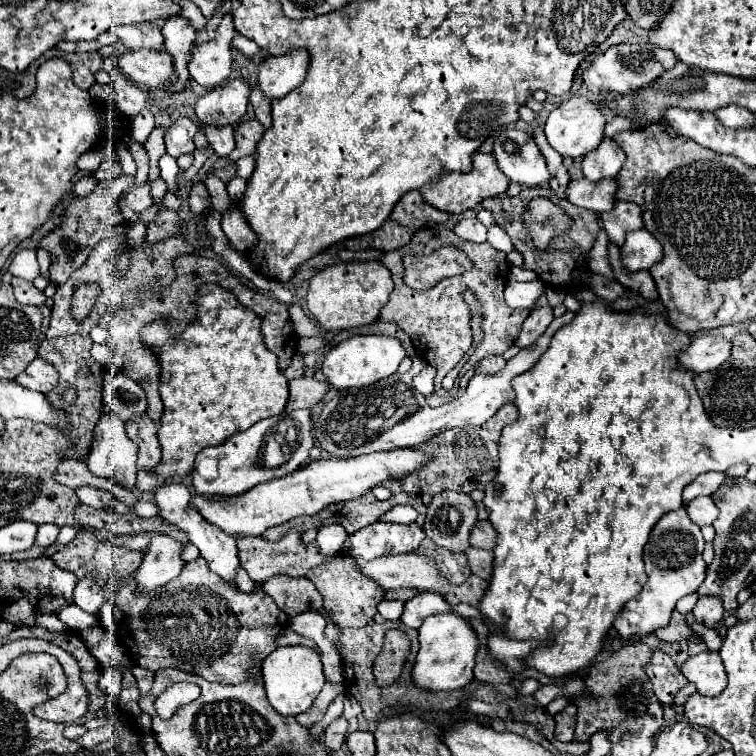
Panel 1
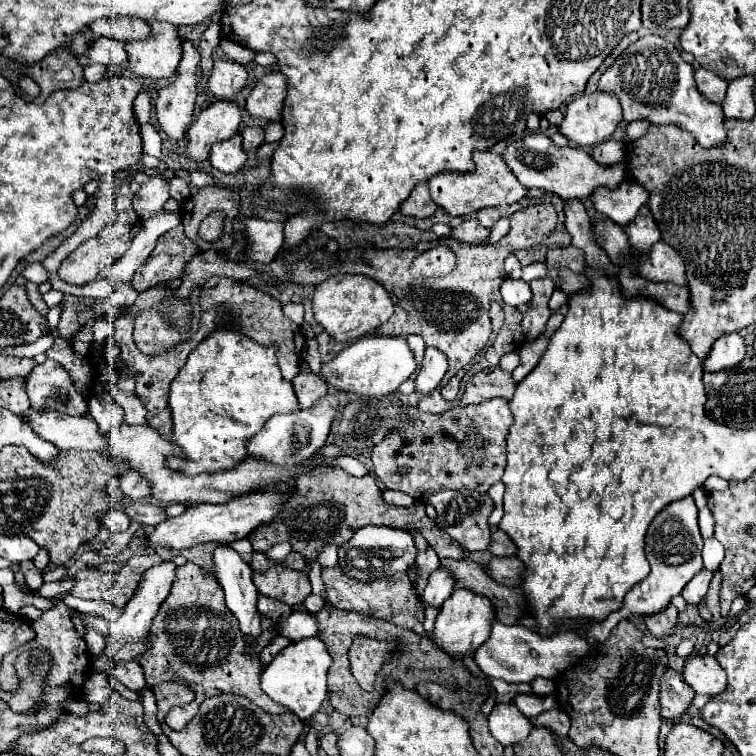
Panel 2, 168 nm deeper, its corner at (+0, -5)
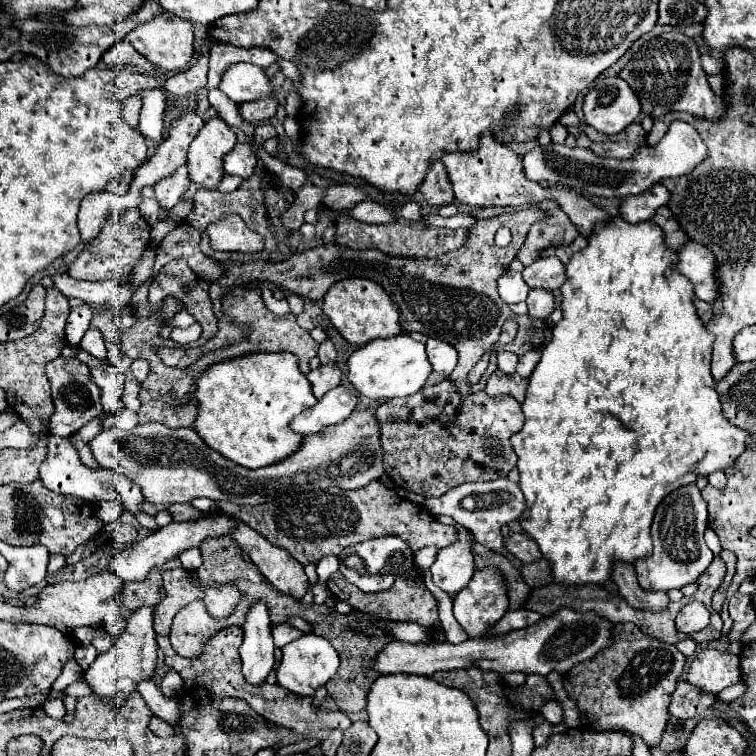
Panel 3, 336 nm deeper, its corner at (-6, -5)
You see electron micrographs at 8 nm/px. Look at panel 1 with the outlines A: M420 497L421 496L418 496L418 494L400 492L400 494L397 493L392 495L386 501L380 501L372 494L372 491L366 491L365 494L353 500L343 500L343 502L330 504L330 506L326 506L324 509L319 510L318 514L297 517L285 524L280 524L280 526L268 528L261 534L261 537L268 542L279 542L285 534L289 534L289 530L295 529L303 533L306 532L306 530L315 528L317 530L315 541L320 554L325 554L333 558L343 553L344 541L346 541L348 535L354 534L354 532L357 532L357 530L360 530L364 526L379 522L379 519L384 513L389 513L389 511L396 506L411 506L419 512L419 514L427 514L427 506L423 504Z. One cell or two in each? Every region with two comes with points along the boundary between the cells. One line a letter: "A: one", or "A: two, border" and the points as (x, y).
A: two, border (317, 530), (325, 525), (338, 524), (348, 534)

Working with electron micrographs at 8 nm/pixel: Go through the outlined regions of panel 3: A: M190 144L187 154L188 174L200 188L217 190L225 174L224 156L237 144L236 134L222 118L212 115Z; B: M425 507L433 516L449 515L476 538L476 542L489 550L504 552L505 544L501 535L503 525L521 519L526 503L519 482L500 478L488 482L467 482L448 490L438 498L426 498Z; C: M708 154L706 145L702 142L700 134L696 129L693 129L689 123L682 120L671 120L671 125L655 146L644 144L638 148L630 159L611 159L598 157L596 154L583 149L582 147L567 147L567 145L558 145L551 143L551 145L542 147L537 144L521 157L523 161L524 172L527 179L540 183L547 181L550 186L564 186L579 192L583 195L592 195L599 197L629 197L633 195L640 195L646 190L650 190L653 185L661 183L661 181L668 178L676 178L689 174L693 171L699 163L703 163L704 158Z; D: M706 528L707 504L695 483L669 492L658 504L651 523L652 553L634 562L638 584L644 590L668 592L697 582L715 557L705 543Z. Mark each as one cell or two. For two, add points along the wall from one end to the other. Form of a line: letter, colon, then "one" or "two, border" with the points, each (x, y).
A: one
B: one
C: one
D: one

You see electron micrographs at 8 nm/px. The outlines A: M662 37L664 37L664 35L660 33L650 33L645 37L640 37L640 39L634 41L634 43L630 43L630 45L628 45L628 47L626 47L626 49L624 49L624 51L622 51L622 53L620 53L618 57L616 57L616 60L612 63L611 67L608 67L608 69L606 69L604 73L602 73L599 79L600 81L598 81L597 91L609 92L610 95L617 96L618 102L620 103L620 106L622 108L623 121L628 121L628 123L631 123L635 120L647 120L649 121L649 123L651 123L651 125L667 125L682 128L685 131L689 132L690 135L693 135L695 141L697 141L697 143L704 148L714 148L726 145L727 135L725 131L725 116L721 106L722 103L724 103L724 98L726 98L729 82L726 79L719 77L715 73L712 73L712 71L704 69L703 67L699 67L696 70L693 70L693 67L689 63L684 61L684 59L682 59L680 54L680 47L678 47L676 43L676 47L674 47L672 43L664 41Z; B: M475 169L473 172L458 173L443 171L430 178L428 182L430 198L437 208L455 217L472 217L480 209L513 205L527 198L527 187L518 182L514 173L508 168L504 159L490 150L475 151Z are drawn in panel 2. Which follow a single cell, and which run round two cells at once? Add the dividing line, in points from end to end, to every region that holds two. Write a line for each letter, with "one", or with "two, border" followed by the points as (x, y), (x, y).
A: two, border (693, 70), (692, 76), (697, 90), (711, 102), (721, 105)
B: one

